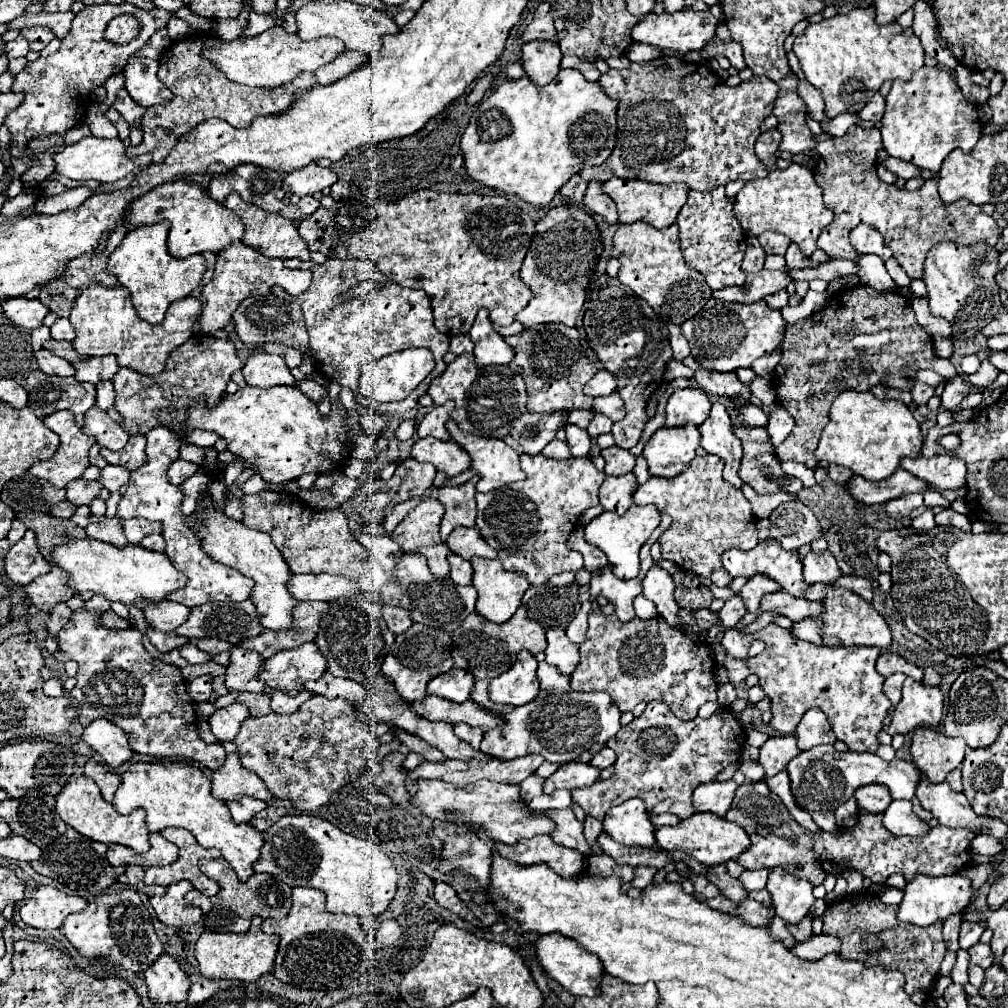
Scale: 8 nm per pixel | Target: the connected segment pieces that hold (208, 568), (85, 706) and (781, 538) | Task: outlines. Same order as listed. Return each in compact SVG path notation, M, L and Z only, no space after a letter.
M155 426L153 430L149 430L145 434L145 438L147 438L147 448L145 448L147 460L141 468L131 472L127 492L121 496L121 502L119 502L119 508L117 508L117 516L119 518L141 516L141 518L149 518L149 520L157 520L157 522L162 523L165 554L187 576L187 586L177 590L177 592L171 592L167 596L167 600L175 600L175 602L181 602L181 604L193 608L193 606L205 604L209 600L239 602L239 600L249 598L251 588L253 588L253 578L247 578L241 572L233 570L233 568L225 568L225 566L217 564L211 556L205 554L203 542L197 536L195 528L187 526L191 522L191 516L183 516L181 511L183 494L181 494L179 486L173 486L167 480L169 464L179 458L181 436L177 436L173 430L169 430L165 426Z
M81 608L75 612L75 618L67 628L57 634L59 652L55 658L59 660L75 660L79 664L77 670L77 686L69 692L79 710L79 722L83 726L91 724L97 718L105 718L117 724L129 738L129 746L137 754L149 754L155 758L169 758L169 760L195 760L199 766L209 770L217 770L225 762L225 748L221 742L205 744L197 732L197 714L195 704L187 693L187 682L181 676L181 670L173 664L165 664L163 660L151 656L143 646L143 634L129 626L125 630L109 630L97 626L97 618L101 612Z
M799 500L777 506L769 520L771 538L775 538L785 550L797 550L823 536L815 514Z

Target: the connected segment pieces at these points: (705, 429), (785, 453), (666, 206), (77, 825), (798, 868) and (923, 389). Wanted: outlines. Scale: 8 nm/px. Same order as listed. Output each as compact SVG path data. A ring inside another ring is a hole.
M713 404L709 418L699 426L701 446L707 454L717 454L725 460L723 476L735 488L741 488L743 480L739 478L741 464L741 442L733 434L733 422L723 404Z
M857 284L837 292L829 302L821 312L785 328L781 360L771 378L779 404L795 418L793 432L775 450L777 458L781 462L801 462L811 470L819 464L813 452L829 420L829 404L837 392L847 390L847 380L851 380L851 390L871 390L887 376L913 378L921 368L929 368L945 378L957 374L949 360L935 354L931 336L915 320L911 302L899 292L881 292Z
M609 178L607 182L603 182L603 192L607 192L607 196L615 202L619 224L633 224L641 220L661 230L675 222L677 212L687 200L689 188L685 188L685 184L653 184L627 178Z
M81 776L81 778L65 784L63 790L57 794L55 808L67 826L75 828L79 834L83 834L91 840L97 840L103 844L123 844L123 846L133 848L135 852L147 852L149 850L149 840L147 840L149 830L145 826L143 808L137 808L127 816L115 812L115 808L103 800L97 784L93 780L89 780L87 776Z
M775 834L751 836L751 846L737 858L745 870L761 870L781 866L785 872L797 878L809 878L813 886L823 884L825 872L821 860L809 852L809 840L797 840L795 844L777 838ZM815 872L815 874L813 874Z
M913 382L911 394L913 394L913 402L917 406L921 406L921 404L927 404L927 400L935 394L935 388L927 386L927 384L921 384L921 382Z

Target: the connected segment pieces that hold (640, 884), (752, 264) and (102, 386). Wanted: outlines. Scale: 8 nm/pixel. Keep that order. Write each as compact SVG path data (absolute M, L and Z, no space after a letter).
M635 868L635 878L633 878L633 886L635 888L645 888L647 884L651 884L653 876L655 876L655 868Z
M749 238L747 240L747 252L743 258L743 270L749 272L759 272L763 270L763 260L765 260L765 250L761 248L761 244L757 242L757 238Z
M99 382L97 384L97 408L109 410L113 406L113 398L115 398L113 384L111 382Z

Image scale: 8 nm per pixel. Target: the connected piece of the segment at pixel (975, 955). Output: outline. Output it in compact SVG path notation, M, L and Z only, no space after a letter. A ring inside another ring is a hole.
M975 944L969 948L969 954L971 954L971 964L977 964L981 968L989 968L993 964L993 952L989 948L989 944Z

